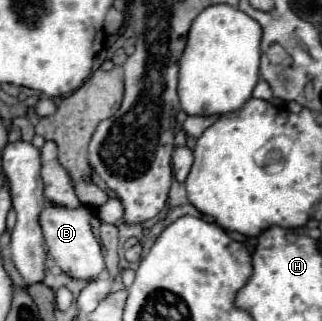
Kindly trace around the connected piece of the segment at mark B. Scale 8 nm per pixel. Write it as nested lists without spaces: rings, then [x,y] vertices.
[[[46,204],[46,208],[40,214],[40,224],[50,256],[56,260],[56,264],[62,268],[64,274],[76,280],[94,280],[104,272],[102,248],[96,236],[92,234],[90,218],[92,218],[92,210],[86,206],[54,208],[52,204]]]

